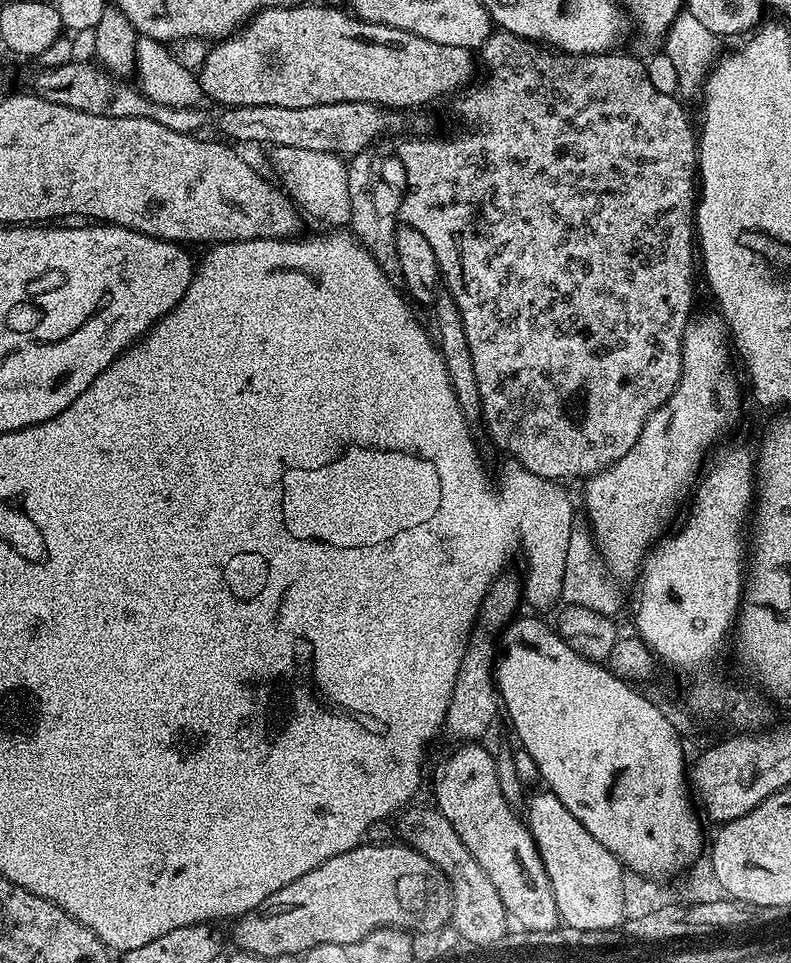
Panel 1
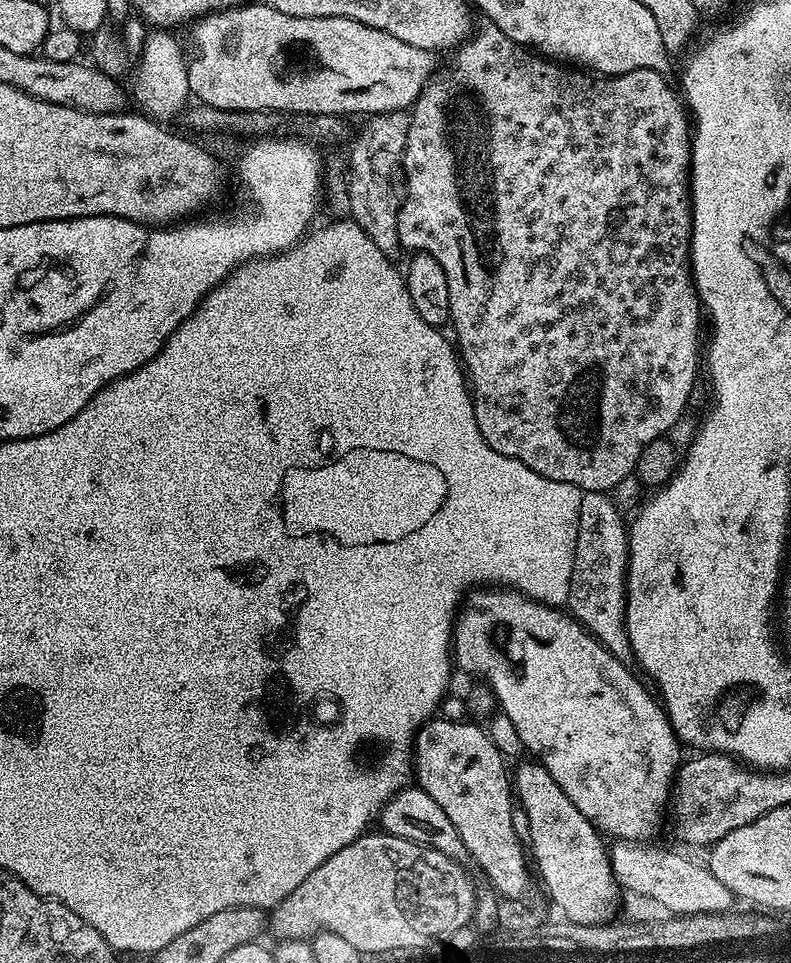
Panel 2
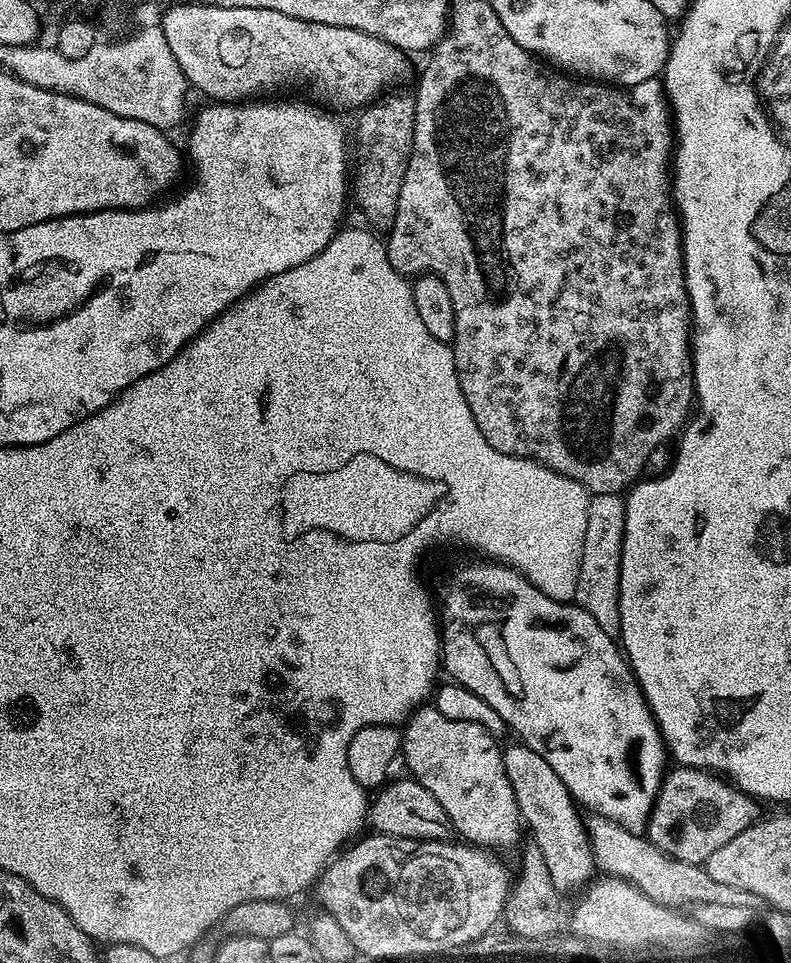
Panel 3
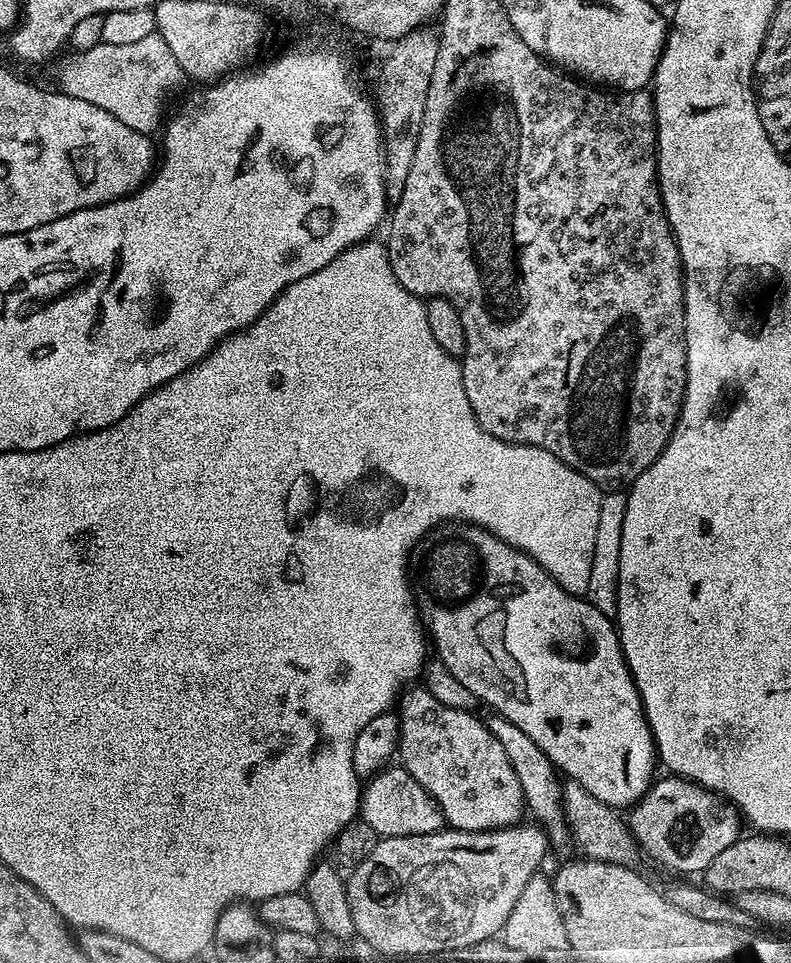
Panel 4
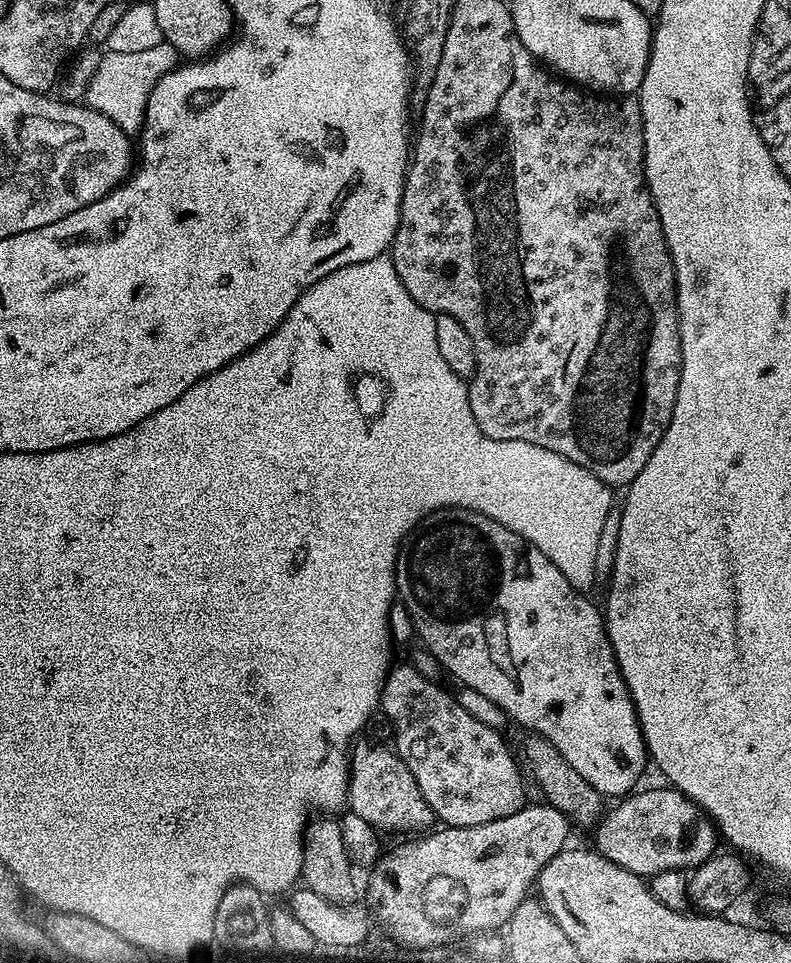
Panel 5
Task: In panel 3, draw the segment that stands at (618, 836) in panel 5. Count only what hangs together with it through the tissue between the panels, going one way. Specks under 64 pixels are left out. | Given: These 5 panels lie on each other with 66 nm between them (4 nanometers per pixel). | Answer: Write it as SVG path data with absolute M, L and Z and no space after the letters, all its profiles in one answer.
M672 766L665 771L664 780L660 783L656 801L648 816L646 835L654 846L658 846L658 850L662 850L668 856L682 862L703 865L710 858L710 854L714 854L714 850L726 846L730 838L742 834L742 830L746 830L761 819L760 808L761 805L753 796L747 796L742 789L724 777L716 775L715 772L707 772L701 768Z

